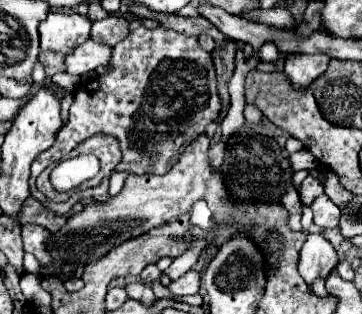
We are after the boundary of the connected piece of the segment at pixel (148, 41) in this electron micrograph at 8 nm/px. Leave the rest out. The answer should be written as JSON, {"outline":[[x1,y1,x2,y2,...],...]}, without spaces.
{"outline":[[138,27,132,31,126,39,116,43,112,47,112,57,108,61,108,71,98,75,92,81,82,83,76,93,74,101,70,105,70,121,66,127,60,129,56,143,52,149,44,151,40,157,36,157,32,165,32,177,30,177,30,191,36,199,48,201,38,189,36,189,36,177,54,161,60,161,66,153,70,153,74,147,78,147,82,141,94,137,94,135,112,135,120,143,122,151,122,161,118,163,116,171,128,171,132,175,164,175,172,169,172,165,178,161,180,153,184,147,188,147,198,135,206,133,206,127,216,121,222,101,216,89,216,69,212,55,204,51,198,45,198,37,194,35,184,35,172,29,156,27,156,29,146,29]]}

